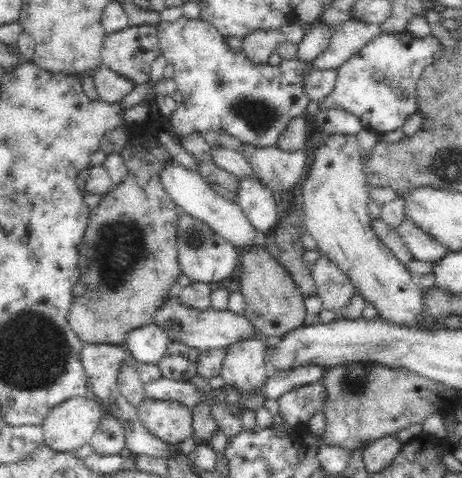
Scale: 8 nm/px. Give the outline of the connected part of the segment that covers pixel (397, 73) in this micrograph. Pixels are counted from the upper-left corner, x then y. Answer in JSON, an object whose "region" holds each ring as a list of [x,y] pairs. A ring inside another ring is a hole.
{"region":[[[405,30],[402,33],[374,35],[366,46],[360,48],[349,60],[336,69],[337,79],[334,90],[318,101],[319,108],[342,108],[360,119],[364,129],[376,134],[392,132],[400,128],[411,114],[418,112],[417,82],[422,71],[443,56],[443,47],[436,36],[430,34],[424,38],[416,38]]]}

